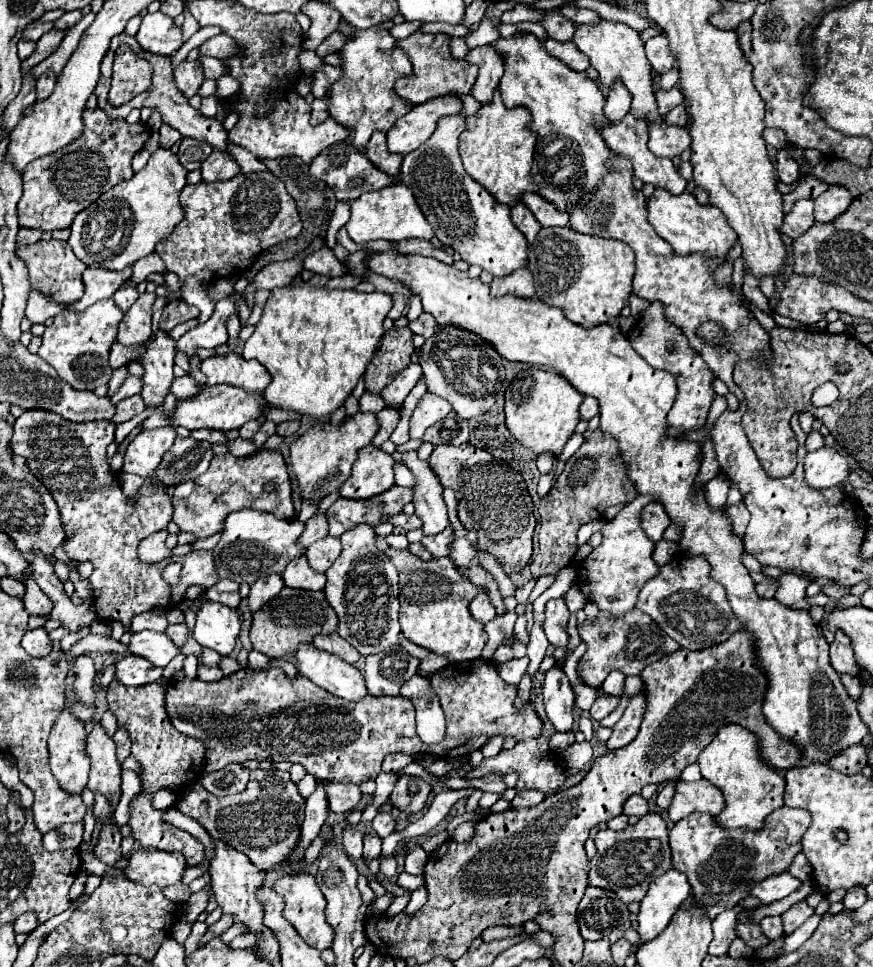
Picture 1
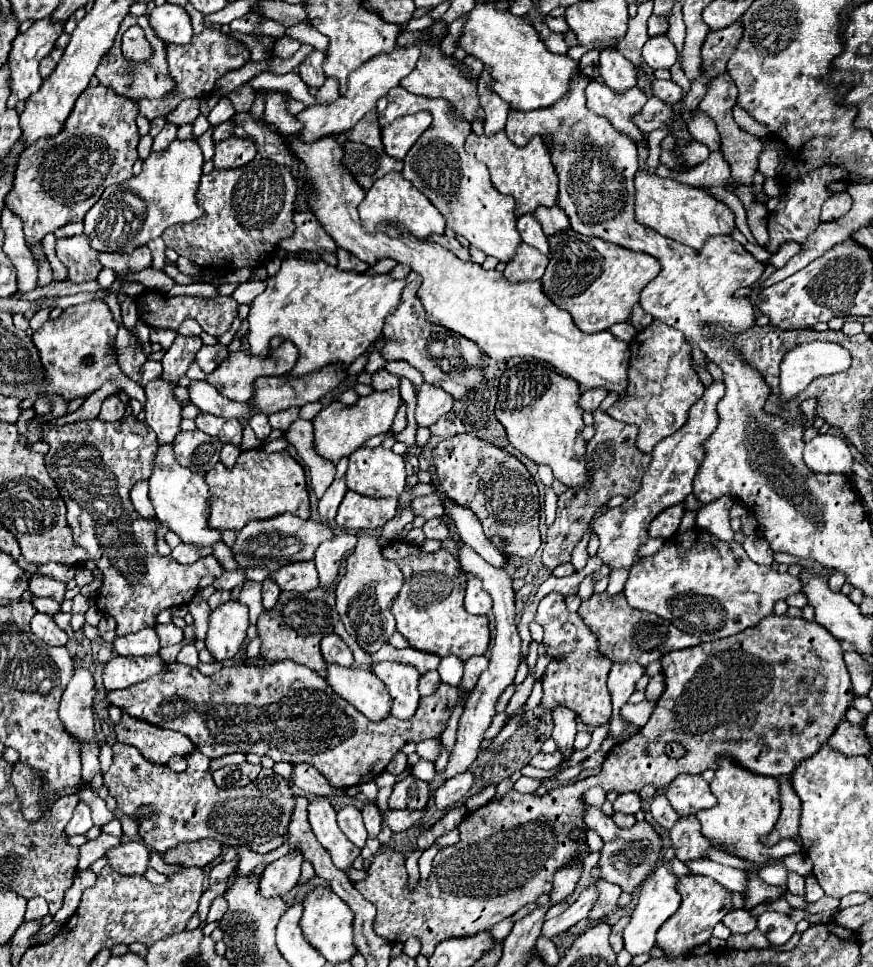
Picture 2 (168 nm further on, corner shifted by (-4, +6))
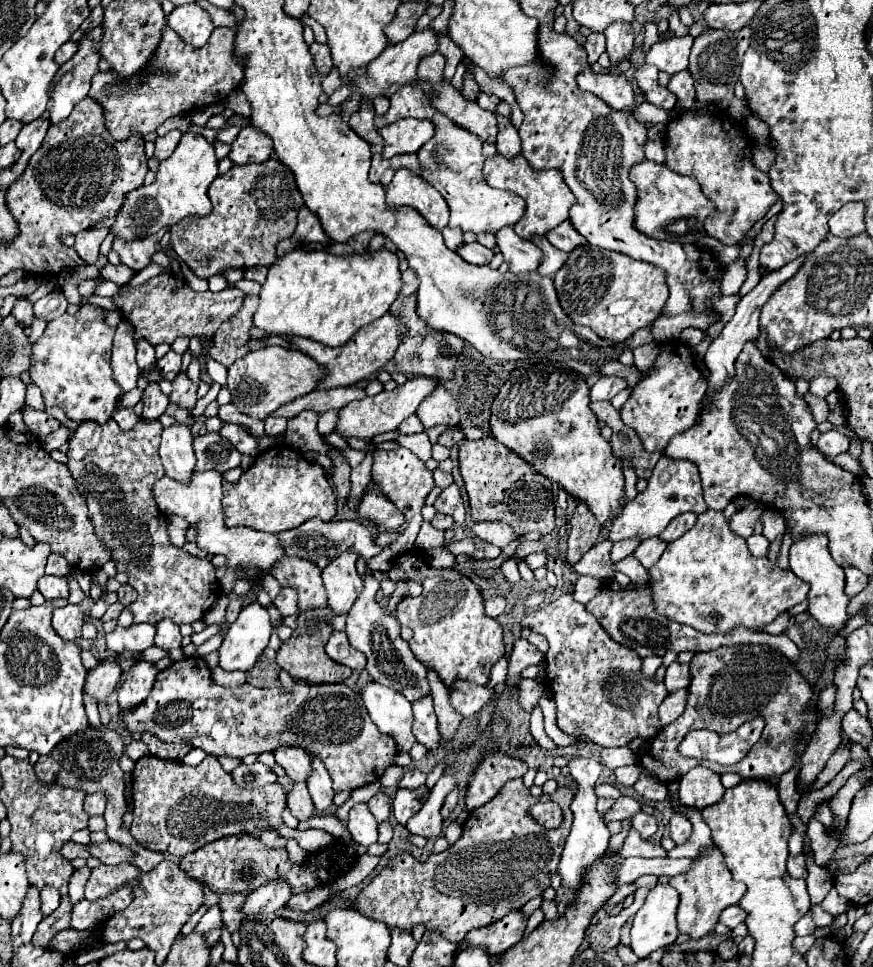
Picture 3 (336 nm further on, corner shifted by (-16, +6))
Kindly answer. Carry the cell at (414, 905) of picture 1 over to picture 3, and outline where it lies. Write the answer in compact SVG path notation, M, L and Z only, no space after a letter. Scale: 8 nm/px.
M450 822L450 824L446 826L446 832L444 832L444 838L448 840L448 844L450 844L450 846L456 844L456 842L460 840L460 836L462 836L462 826L458 826L456 822Z

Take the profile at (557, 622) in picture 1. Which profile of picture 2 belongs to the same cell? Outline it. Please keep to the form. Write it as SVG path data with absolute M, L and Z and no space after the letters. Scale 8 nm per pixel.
M548 594L540 600L534 620L544 630L542 642L546 644L546 654L558 660L546 666L546 672L542 678L542 688L544 688L542 706L552 712L556 706L564 704L564 708L574 710L576 718L580 718L584 724L594 728L610 722L612 702L610 702L606 678L608 678L612 662L604 658L604 654L600 654L598 640L590 632L590 628L584 624L580 614L568 612L562 594Z

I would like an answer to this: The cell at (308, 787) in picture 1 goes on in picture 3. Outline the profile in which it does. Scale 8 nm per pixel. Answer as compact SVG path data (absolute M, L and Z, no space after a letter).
M304 782L294 784L294 788L288 792L288 808L292 816L296 816L302 822L314 816L314 806L312 806L312 800Z

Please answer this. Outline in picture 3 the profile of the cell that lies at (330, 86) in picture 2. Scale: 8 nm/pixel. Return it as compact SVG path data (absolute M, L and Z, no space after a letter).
M332 68L332 72L322 80L322 88L324 88L324 92L326 92L328 96L334 94L342 84L344 84L344 78L340 76L340 72L338 72L336 68Z

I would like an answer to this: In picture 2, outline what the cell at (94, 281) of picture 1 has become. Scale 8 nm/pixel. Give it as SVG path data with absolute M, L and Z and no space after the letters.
M140 246L140 250L134 250L132 254L98 254L98 260L102 266L112 268L118 276L126 272L144 270L152 264L148 246Z

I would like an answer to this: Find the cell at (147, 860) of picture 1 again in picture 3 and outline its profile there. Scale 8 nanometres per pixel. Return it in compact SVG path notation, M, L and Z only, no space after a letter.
M106 840L102 844L90 844L90 852L92 852L92 856L100 858L102 864L132 862L136 856L128 846L120 846L118 842L112 842L112 840Z

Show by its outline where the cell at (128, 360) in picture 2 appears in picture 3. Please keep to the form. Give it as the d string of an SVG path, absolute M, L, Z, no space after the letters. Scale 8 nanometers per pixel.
M148 382L146 390L144 390L144 396L142 396L142 402L144 402L142 418L156 420L166 410L168 396L160 390L160 384L158 382Z

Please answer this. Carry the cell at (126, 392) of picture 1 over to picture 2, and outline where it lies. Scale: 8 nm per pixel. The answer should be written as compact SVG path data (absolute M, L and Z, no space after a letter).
M146 360L142 366L142 384L148 384L150 380L156 380L162 374L162 366L160 362L154 360Z

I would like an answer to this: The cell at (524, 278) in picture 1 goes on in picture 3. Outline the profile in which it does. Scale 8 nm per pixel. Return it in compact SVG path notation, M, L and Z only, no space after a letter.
M510 226L496 234L496 244L500 244L500 252L504 254L504 262L510 266L512 274L530 274L542 264L542 250L530 240L520 238Z

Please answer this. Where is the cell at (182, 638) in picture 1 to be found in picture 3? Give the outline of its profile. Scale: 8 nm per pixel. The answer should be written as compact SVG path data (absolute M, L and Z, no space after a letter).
M162 620L156 624L156 646L164 648L164 650L172 650L172 648L182 646L180 628L172 620Z

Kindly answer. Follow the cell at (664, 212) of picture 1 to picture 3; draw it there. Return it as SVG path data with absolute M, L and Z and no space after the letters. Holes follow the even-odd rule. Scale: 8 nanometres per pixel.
M644 160L636 168L632 168L630 178L638 190L636 228L640 228L640 232L644 232L652 238L664 238L664 240L682 242L682 244L696 244L702 236L706 236L704 220L712 214L712 202L708 202L708 198L704 198L698 182L694 178L676 174L676 172L668 170L664 164L656 164L652 160ZM680 218L686 220L688 230L684 234L668 232L668 226Z

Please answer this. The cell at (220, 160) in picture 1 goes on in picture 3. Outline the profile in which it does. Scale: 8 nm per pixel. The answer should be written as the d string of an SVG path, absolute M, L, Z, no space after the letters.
M248 126L242 128L238 138L232 142L232 150L228 158L234 164L248 164L248 162L264 162L272 154L272 138L264 132Z

